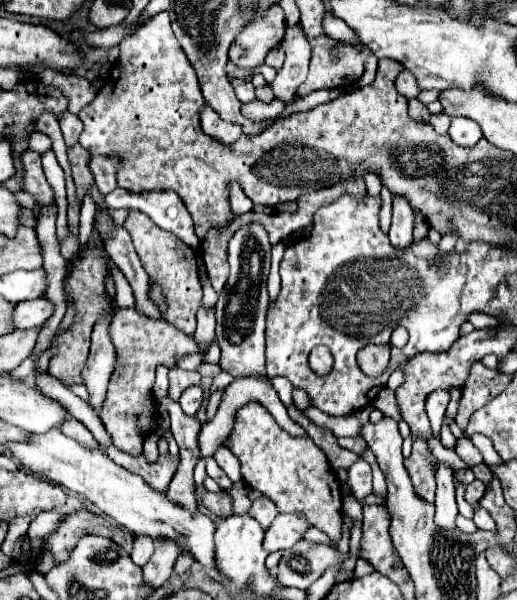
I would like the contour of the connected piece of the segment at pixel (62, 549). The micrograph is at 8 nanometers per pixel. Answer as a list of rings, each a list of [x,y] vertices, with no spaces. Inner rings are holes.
[[[86,508],[66,514],[60,526],[52,534],[48,534],[48,538],[44,538],[44,544],[40,550],[50,554],[54,558],[54,564],[66,562],[70,558],[70,552],[76,548],[76,542],[86,534],[106,536],[112,542],[124,546],[128,554],[132,552],[132,540],[134,540],[132,534],[126,534],[124,530],[108,524],[102,516],[96,516]]]

